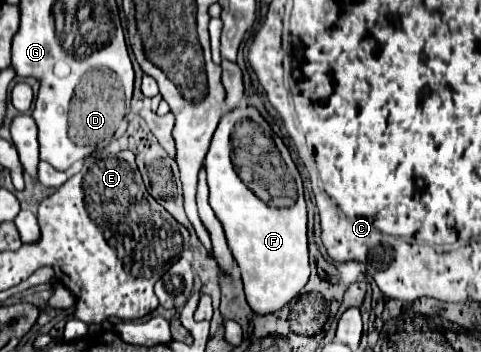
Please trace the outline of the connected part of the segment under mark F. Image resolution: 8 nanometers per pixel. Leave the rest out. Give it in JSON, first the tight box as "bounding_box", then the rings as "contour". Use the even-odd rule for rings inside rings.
{"bounding_box":[205,108,309,314],"contour":[[[237,108],[223,114],[211,148],[205,158],[207,184],[209,184],[209,204],[215,216],[221,220],[233,258],[239,264],[245,294],[249,306],[257,314],[269,314],[279,310],[283,304],[291,302],[301,294],[309,280],[309,250],[307,250],[307,208],[303,196],[289,208],[277,208],[261,198],[257,198],[237,176],[231,160],[229,132],[233,132],[235,122],[249,120],[249,108]],[[229,116],[233,116],[232,129],[229,128]]]}

